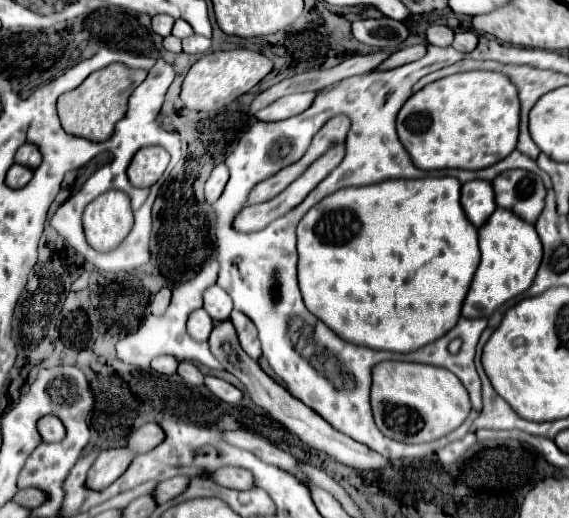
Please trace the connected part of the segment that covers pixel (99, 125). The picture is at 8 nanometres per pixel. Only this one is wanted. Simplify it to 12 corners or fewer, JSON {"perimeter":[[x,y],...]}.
{"perimeter":[[123,64],[59,96],[63,130],[109,140],[147,76]]}

